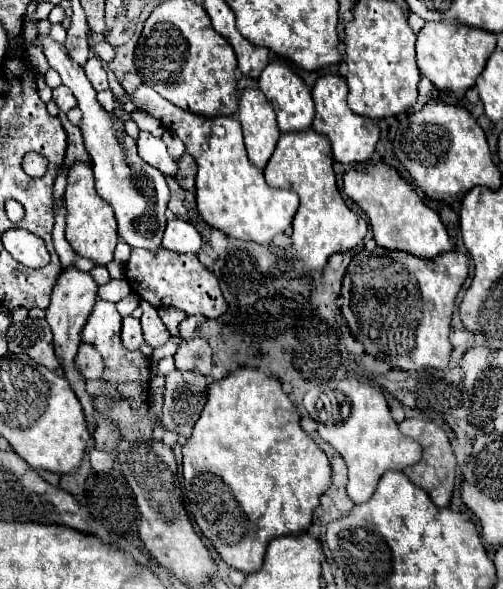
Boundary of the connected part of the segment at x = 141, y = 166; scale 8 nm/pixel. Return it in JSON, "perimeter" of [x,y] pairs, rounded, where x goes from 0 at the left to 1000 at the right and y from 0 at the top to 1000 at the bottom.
{"perimeter":[[[74,34],[74,71],[85,78],[85,92],[93,95],[93,105],[105,119],[117,122],[117,129],[125,132],[125,143],[133,149],[141,149],[145,163],[157,173],[157,183],[165,190],[165,234],[169,234],[169,251],[185,272],[185,289],[189,289],[189,316],[193,316],[193,329],[213,340],[225,357],[229,357],[229,370],[233,370],[233,384],[237,384],[237,401],[268,421],[288,421],[288,424],[308,424],[320,418],[320,404],[328,394],[328,357],[332,357],[332,343],[336,343],[336,319],[328,309],[328,299],[312,289],[300,285],[292,275],[280,272],[280,265],[272,261],[272,244],[264,234],[256,234],[249,228],[245,217],[245,204],[209,190],[193,166],[189,166],[189,153],[181,146],[181,139],[173,136],[165,115],[137,98],[129,75],[113,75],[97,65],[97,51],[101,51],[101,37],[89,34]]]}

